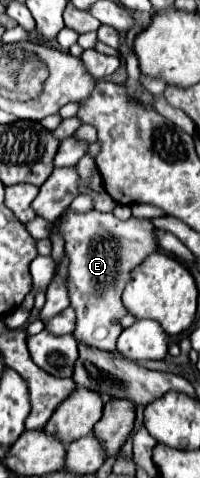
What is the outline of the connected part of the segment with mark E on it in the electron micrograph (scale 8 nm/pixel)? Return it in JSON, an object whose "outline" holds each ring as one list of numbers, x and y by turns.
{"outline":[[65,210,59,230,65,238,65,252,71,260,67,288,71,306,77,312,77,328,73,336,89,346,115,350,115,342,123,332,119,322,127,314,121,294,131,272,145,262,147,256,159,250,155,226,147,218,131,216,129,220,119,220,111,212,103,214,91,210,87,214,77,214,73,210]]}

